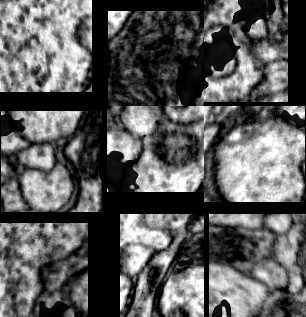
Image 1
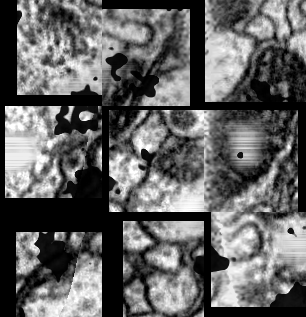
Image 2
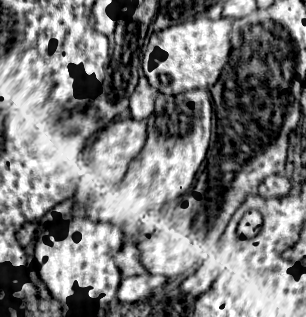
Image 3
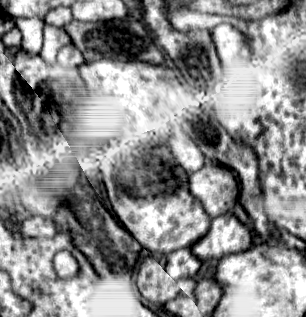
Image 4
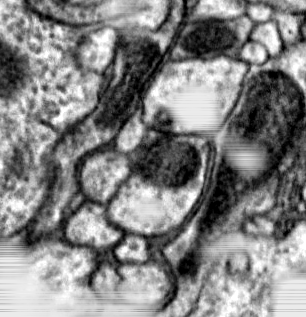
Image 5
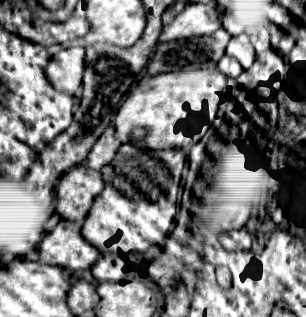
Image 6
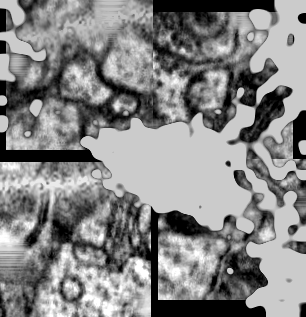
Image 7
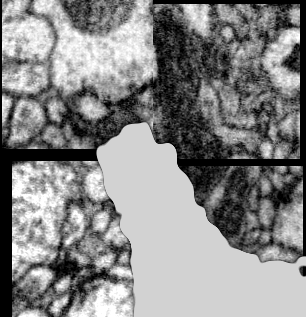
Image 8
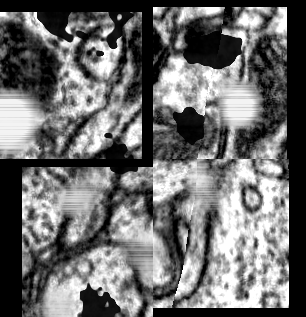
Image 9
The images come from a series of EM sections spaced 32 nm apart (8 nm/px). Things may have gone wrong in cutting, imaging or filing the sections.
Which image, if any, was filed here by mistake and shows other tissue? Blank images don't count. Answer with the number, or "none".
8

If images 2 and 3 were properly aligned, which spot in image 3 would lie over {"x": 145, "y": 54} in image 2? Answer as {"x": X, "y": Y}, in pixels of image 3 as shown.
{"x": 141, "y": 16}

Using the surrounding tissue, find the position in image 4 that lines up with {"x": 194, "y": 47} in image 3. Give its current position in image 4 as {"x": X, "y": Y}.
{"x": 120, "y": 91}

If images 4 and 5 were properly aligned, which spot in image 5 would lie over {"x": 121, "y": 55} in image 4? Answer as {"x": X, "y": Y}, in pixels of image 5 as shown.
{"x": 205, "y": 52}

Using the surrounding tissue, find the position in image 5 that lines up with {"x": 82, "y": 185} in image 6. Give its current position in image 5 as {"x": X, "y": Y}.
{"x": 105, "y": 169}

